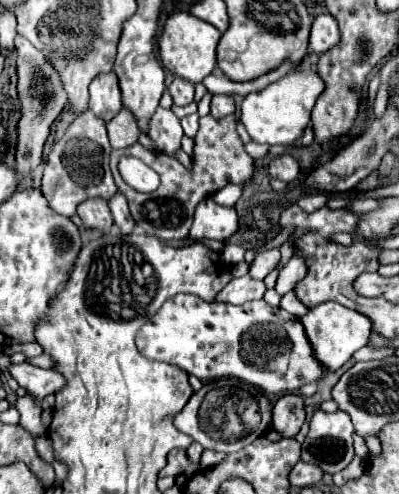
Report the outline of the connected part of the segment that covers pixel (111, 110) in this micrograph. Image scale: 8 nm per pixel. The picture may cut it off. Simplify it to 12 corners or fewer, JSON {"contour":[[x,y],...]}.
{"contour":[[97,75],[89,109],[105,123],[121,111],[115,75]]}

